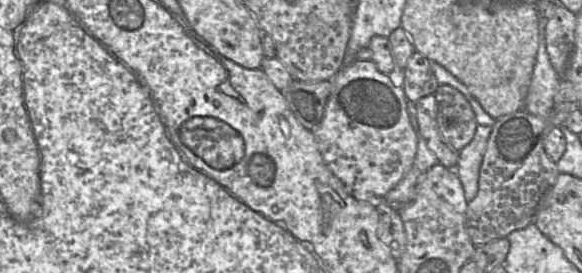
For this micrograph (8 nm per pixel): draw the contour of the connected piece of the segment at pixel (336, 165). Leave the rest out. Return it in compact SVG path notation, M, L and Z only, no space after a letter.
M355 60L349 66L343 66L341 70L334 76L331 80L332 82L332 91L328 97L323 118L319 124L319 127L313 135L315 136L319 151L322 155L322 158L331 172L341 181L344 185L346 191L356 200L361 202L367 202L374 207L380 209L384 205L385 195L393 189L408 170L414 165L416 152L417 152L417 135L414 132L414 129L411 125L410 118L407 110L407 98L405 96L404 90L402 87L396 87L391 78L380 72L377 69L376 64L372 60Z

